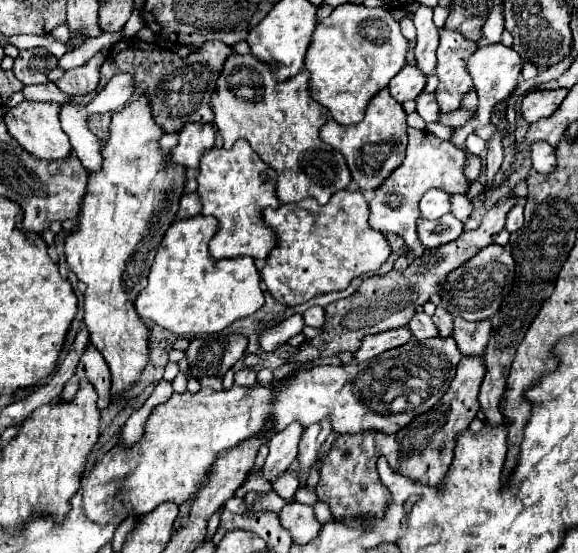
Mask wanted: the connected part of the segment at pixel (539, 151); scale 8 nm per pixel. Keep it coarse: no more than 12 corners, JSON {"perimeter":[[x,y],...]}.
{"perimeter":[[532,144],[532,166],[540,174],[552,172],[556,154],[550,144]]}

